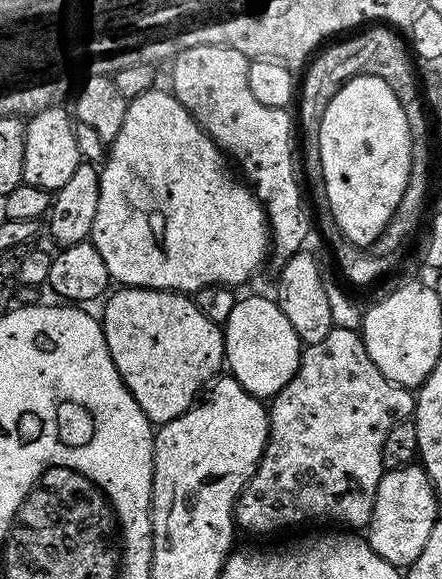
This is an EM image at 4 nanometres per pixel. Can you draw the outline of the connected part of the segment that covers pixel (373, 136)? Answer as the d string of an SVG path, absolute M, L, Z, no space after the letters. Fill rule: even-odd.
M353 76L330 98L320 123L320 172L324 175L326 207L336 219L343 239L351 244L373 244L398 210L412 169L412 135L406 114L390 86L382 78Z

